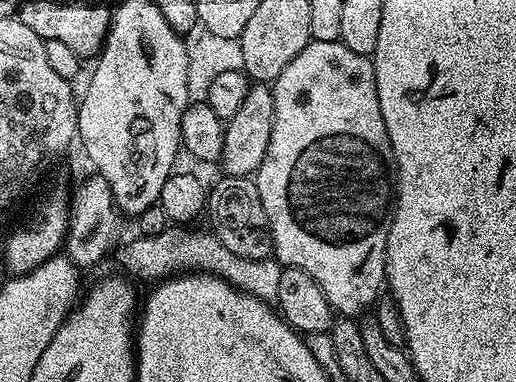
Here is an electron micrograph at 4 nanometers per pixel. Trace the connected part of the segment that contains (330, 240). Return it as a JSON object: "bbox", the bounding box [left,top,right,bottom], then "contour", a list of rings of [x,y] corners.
{"bbox":[255,40,395,319],"contour":[[[310,40],[307,47],[303,47],[303,51],[299,51],[299,55],[295,55],[295,59],[291,59],[291,63],[287,63],[287,67],[283,67],[283,75],[279,75],[277,80],[272,82],[273,103],[275,111],[273,112],[273,122],[271,123],[271,139],[267,143],[267,155],[263,155],[263,163],[259,163],[255,174],[257,183],[257,191],[259,193],[259,203],[263,205],[263,211],[267,215],[267,223],[269,224],[269,234],[273,240],[272,256],[276,258],[282,266],[298,269],[299,271],[307,271],[307,275],[311,275],[311,279],[315,279],[315,283],[319,283],[319,287],[323,291],[323,295],[327,295],[327,303],[333,308],[334,314],[340,315],[345,319],[357,319],[366,312],[365,309],[374,304],[378,300],[379,294],[382,292],[383,286],[386,284],[385,279],[385,252],[387,251],[387,235],[389,234],[389,222],[391,220],[391,206],[395,201],[395,166],[393,164],[393,152],[391,151],[391,139],[387,139],[387,127],[383,123],[383,111],[379,111],[379,95],[375,87],[375,71],[373,63],[369,57],[359,55],[355,51],[351,51],[351,47],[347,47],[342,41],[315,41]]]}

